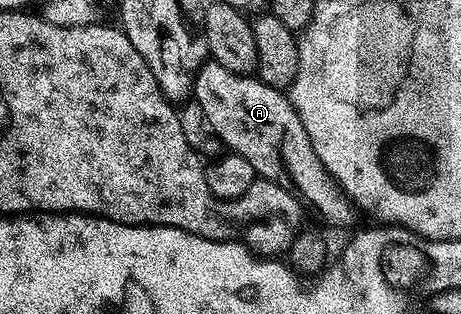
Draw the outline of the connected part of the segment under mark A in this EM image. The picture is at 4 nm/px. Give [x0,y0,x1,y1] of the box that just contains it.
[192,58,306,201]

